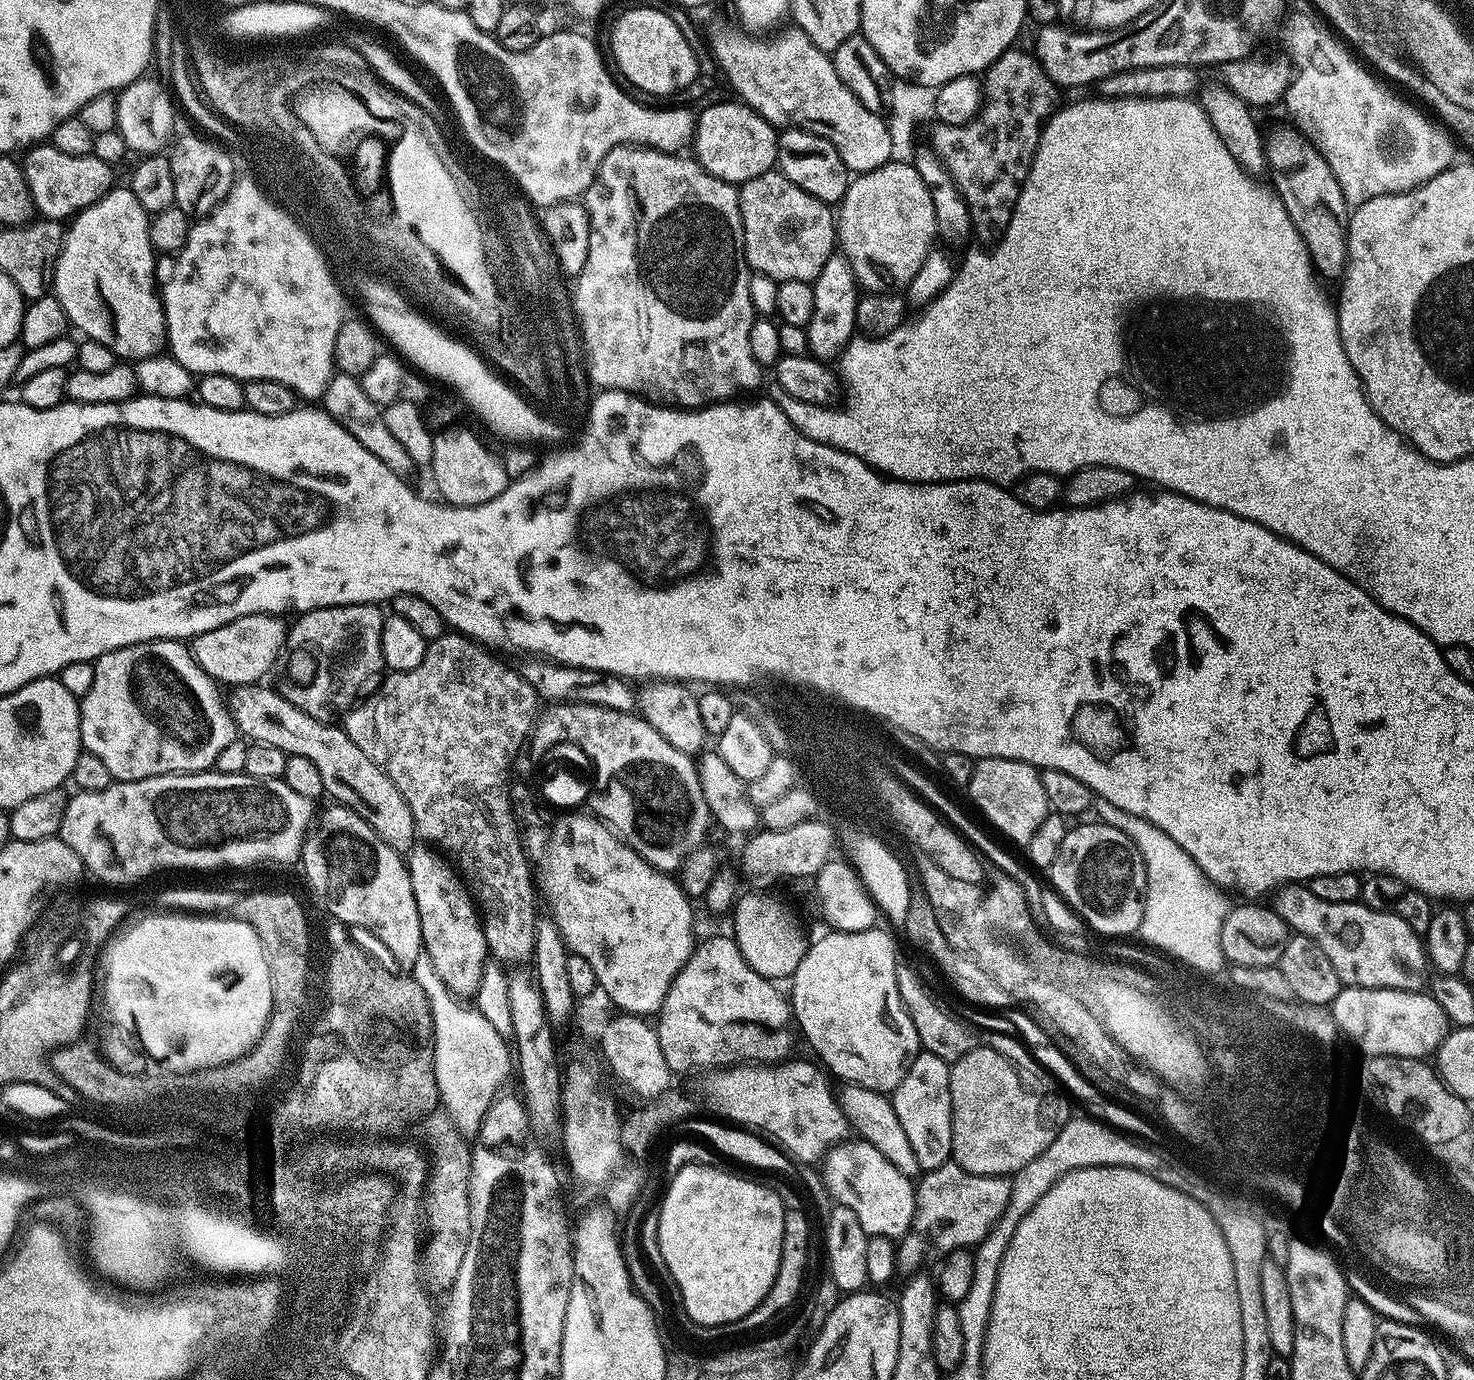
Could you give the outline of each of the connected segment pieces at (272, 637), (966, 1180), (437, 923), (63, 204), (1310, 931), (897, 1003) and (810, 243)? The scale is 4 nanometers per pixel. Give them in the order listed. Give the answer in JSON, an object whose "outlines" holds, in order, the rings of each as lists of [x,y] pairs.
{"outlines":[[[[270,612],[246,614],[214,630],[206,630],[191,641],[190,650],[208,676],[223,684],[239,686],[263,681],[268,671],[277,667],[288,642],[289,625],[285,617]]],[[[949,1162],[929,1168],[923,1173],[920,1184],[915,1185],[916,1209],[912,1215],[912,1224],[904,1233],[896,1249],[895,1267],[907,1274],[916,1274],[921,1271],[923,1264],[935,1265],[937,1261],[948,1255],[955,1248],[976,1246],[991,1231],[993,1225],[1000,1219],[1004,1208],[1008,1204],[1011,1194],[1011,1183],[1002,1176],[975,1176],[962,1170],[955,1162]]],[[[428,846],[413,847],[407,853],[406,863],[410,884],[413,887],[414,900],[417,902],[418,916],[421,918],[423,951],[430,956],[434,970],[437,971],[450,994],[461,1002],[471,1001],[479,990],[479,983],[482,982],[484,963],[490,958],[477,901],[469,892],[459,871],[439,851]]],[[[48,142],[27,149],[25,156],[28,157],[22,160],[22,167],[32,203],[35,211],[49,220],[64,222],[75,217],[83,208],[98,203],[114,187],[113,165],[102,162],[96,156],[62,154],[62,150],[53,148]]],[[[1293,882],[1277,887],[1271,893],[1270,907],[1288,924],[1293,933],[1310,938],[1322,946],[1322,954],[1330,958],[1330,966],[1334,966],[1334,974],[1338,974],[1341,985],[1349,988],[1403,988],[1412,990],[1420,980],[1420,971],[1426,968],[1425,945],[1421,937],[1402,918],[1390,912],[1379,912],[1368,908],[1363,902],[1343,904],[1342,902],[1326,902],[1318,898],[1300,882]]],[[[877,926],[861,932],[828,930],[821,940],[813,939],[796,972],[790,977],[790,1012],[800,1023],[809,1046],[820,1055],[819,1063],[829,1073],[832,1071],[844,1082],[856,1084],[859,1088],[890,1094],[902,1082],[904,1071],[921,1047],[912,1014],[904,1007],[896,981],[896,944],[891,934],[883,932],[882,928]]],[[[773,170],[739,185],[740,217],[744,227],[744,256],[749,269],[761,276],[768,276],[777,282],[797,280],[813,282],[822,274],[826,262],[834,255],[838,244],[838,224],[829,205],[814,198],[806,190],[794,186],[784,173]]]]}

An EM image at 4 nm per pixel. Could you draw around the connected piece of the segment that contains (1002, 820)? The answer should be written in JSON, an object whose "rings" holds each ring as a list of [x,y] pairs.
{"rings":[[[986,756],[975,761],[973,776],[966,787],[966,792],[972,795],[972,800],[984,811],[984,816],[1000,832],[1005,832],[1014,843],[1027,845],[1029,838],[1038,830],[1038,826],[1050,815],[1046,790],[1040,781],[1040,772],[1033,766],[1021,760],[1007,760]]]}

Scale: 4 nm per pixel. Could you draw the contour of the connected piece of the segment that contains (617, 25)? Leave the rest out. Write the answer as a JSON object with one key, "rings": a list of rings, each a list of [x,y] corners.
{"rings":[[[632,8],[612,24],[612,56],[620,72],[636,88],[652,96],[680,92],[701,75],[694,53],[690,51],[682,30],[674,26],[667,11],[656,8]]]}

